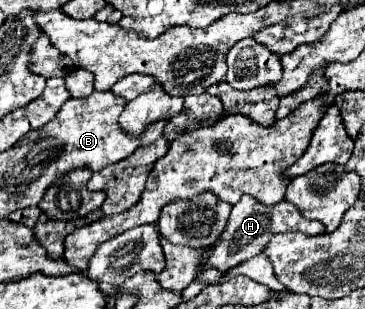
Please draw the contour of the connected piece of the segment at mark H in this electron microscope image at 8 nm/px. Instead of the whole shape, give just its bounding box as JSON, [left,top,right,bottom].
[198,196,324,274]

